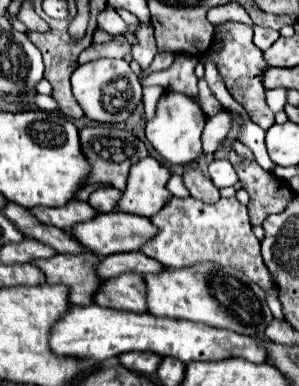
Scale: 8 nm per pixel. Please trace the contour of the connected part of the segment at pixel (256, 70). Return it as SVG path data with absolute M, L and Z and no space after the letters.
M226 22L226 24L222 24L222 30L220 30L222 46L220 48L212 46L204 54L204 58L210 58L216 64L220 76L226 82L226 88L230 90L233 98L248 110L252 122L256 122L262 130L268 130L274 124L274 112L266 104L266 88L262 84L262 74L268 68L268 64L262 58L260 48L254 46L252 36L254 34L252 34L250 26L238 24L238 22Z

